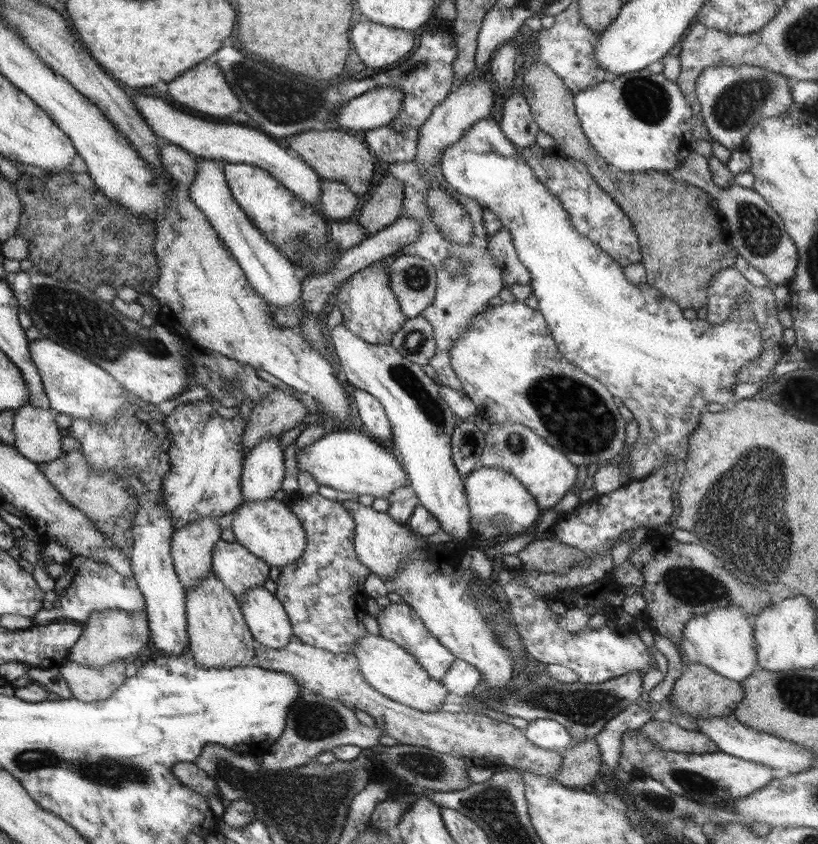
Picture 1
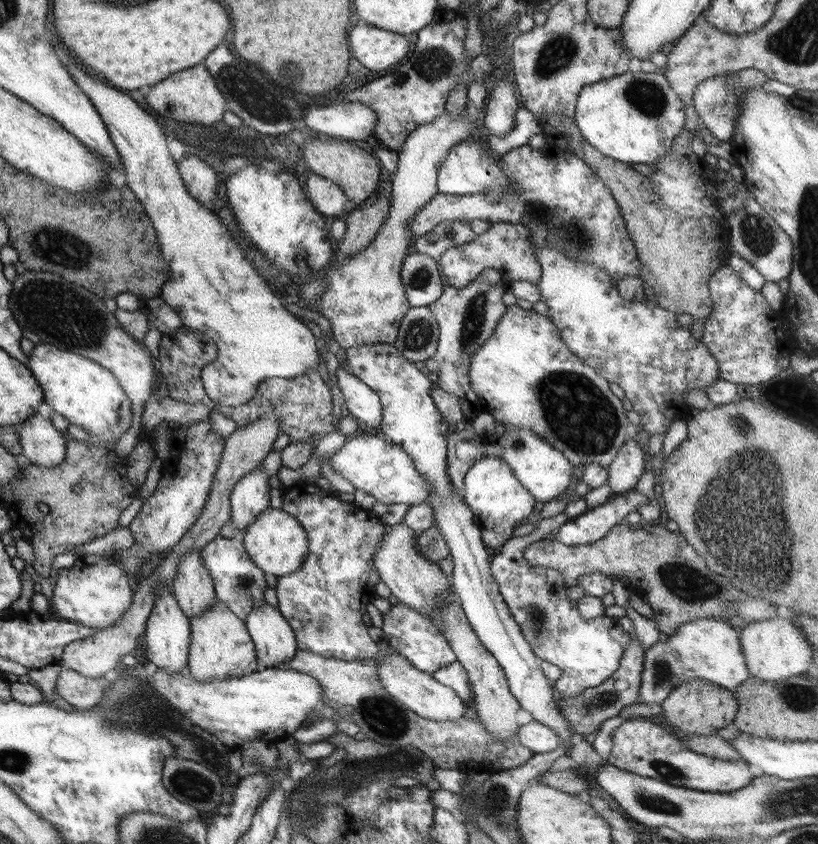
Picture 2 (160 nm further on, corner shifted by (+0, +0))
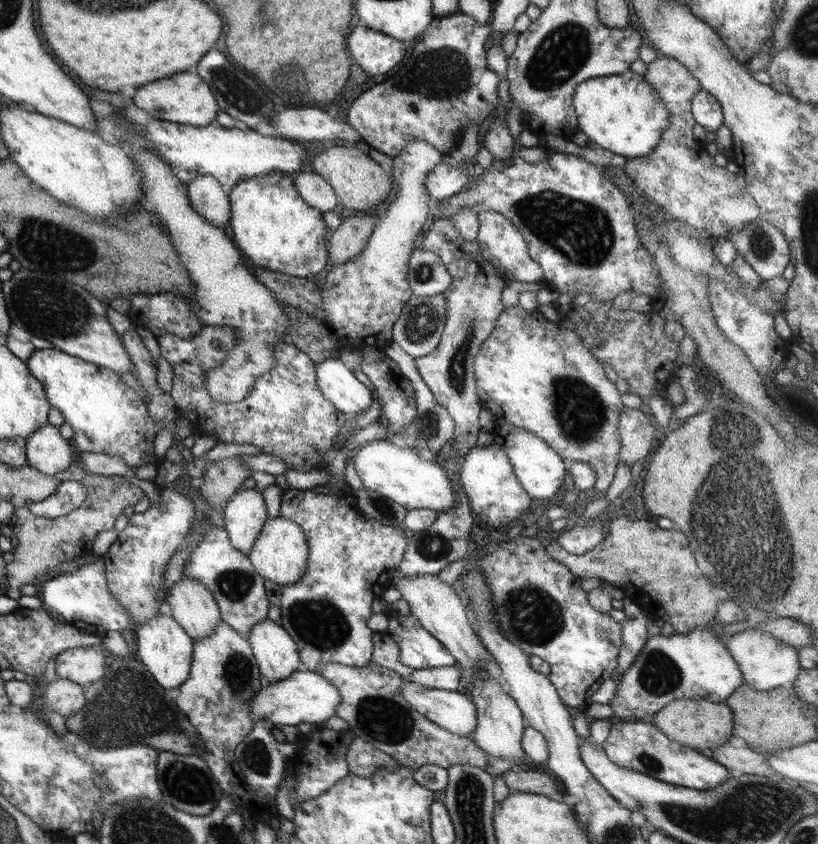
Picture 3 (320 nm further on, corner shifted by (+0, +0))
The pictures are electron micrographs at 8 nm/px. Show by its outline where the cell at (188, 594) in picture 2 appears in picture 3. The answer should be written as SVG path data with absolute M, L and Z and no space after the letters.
M183 577L169 588L165 601L172 610L171 617L193 642L212 635L220 624L221 610L212 592L199 580Z

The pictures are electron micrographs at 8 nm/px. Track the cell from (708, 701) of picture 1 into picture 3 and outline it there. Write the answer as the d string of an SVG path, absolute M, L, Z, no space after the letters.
M682 697L680 700L669 702L653 717L654 724L670 740L705 754L712 751L713 748L718 748L721 744L729 742L728 739L733 735L733 712L725 701L712 702L702 698Z

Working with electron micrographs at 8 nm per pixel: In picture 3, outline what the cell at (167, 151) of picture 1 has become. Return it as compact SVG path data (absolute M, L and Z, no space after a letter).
M201 174L188 183L187 194L190 206L210 224L224 228L231 217L229 189L223 187L211 174Z

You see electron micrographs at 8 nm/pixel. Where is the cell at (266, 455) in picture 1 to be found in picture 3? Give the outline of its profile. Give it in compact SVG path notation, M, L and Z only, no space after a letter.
M253 488L239 494L236 492L222 511L224 528L232 546L248 556L269 517L262 490Z

